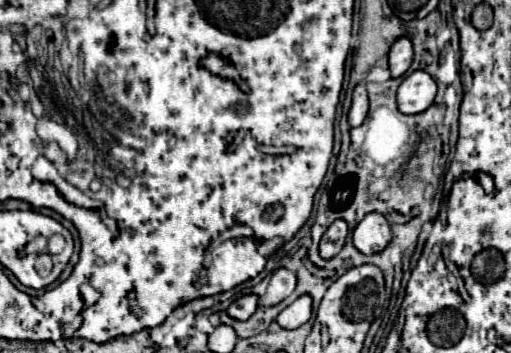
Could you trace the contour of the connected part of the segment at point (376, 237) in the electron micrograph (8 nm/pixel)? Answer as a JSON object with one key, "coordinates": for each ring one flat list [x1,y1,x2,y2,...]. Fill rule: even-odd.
{"coordinates":[[372,212,354,228,352,238,354,238,354,246,362,254,382,252,388,246,388,242,392,240,390,224,382,214]]}

